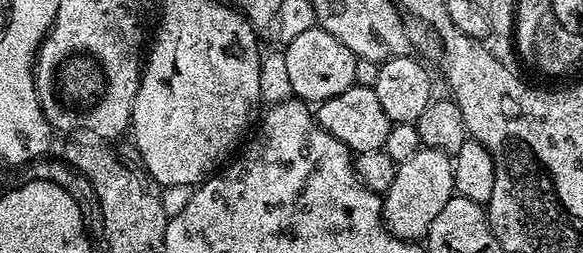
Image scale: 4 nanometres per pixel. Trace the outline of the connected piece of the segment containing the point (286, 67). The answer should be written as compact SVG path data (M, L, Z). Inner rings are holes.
M318 27L297 35L297 39L286 42L283 53L283 73L294 96L304 103L318 103L341 95L350 85L355 84L355 62L357 58L341 39L333 39L329 31Z

